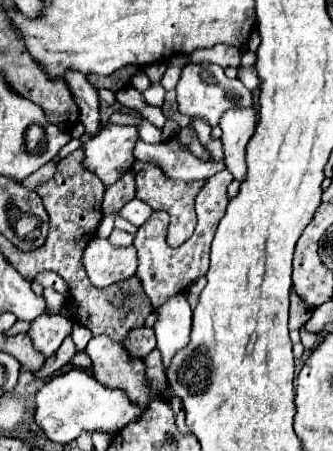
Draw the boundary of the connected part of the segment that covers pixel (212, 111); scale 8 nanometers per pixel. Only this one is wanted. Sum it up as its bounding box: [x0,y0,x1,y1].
[177,63,253,127]

